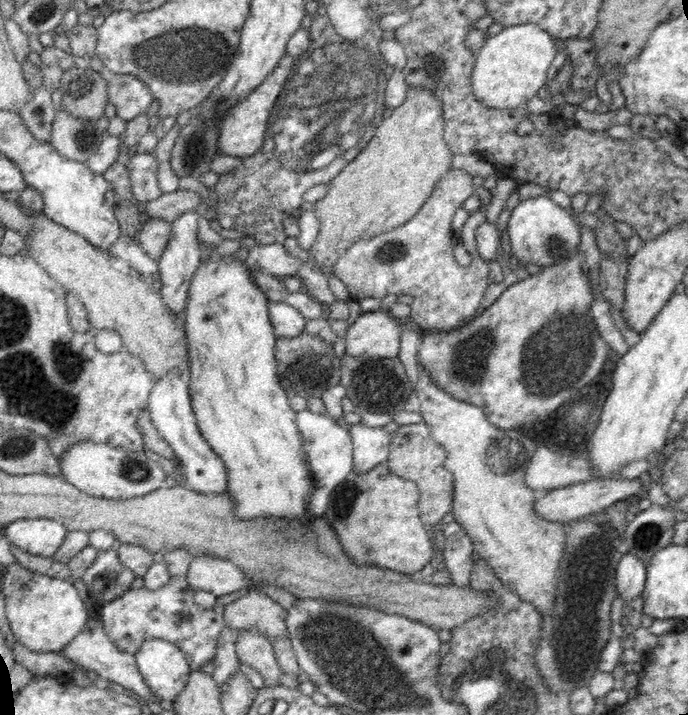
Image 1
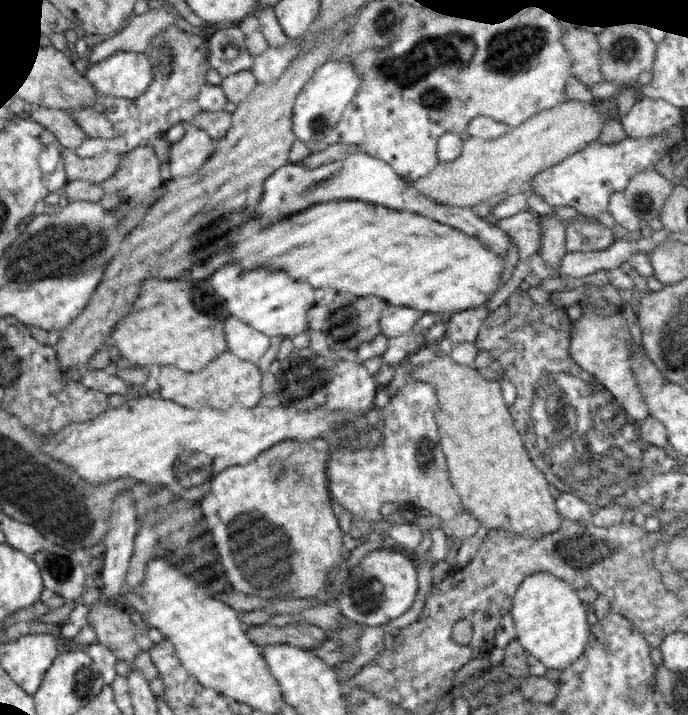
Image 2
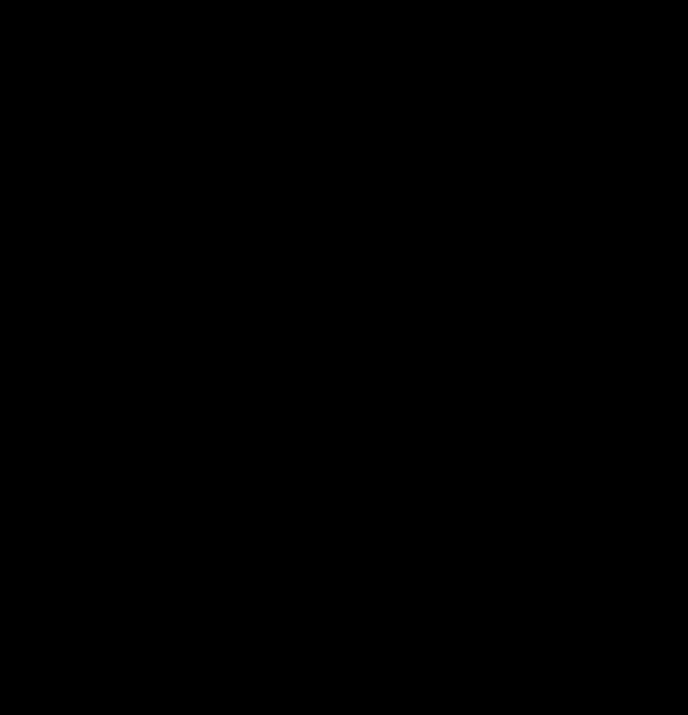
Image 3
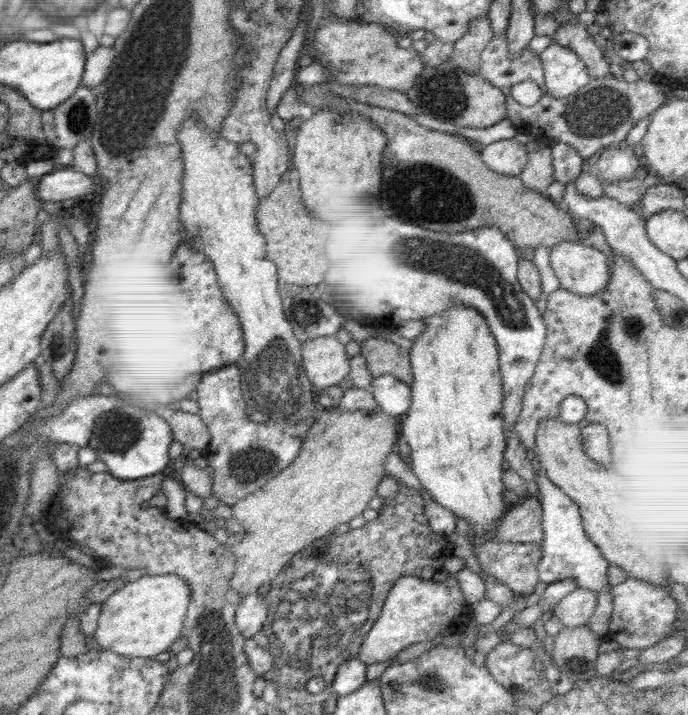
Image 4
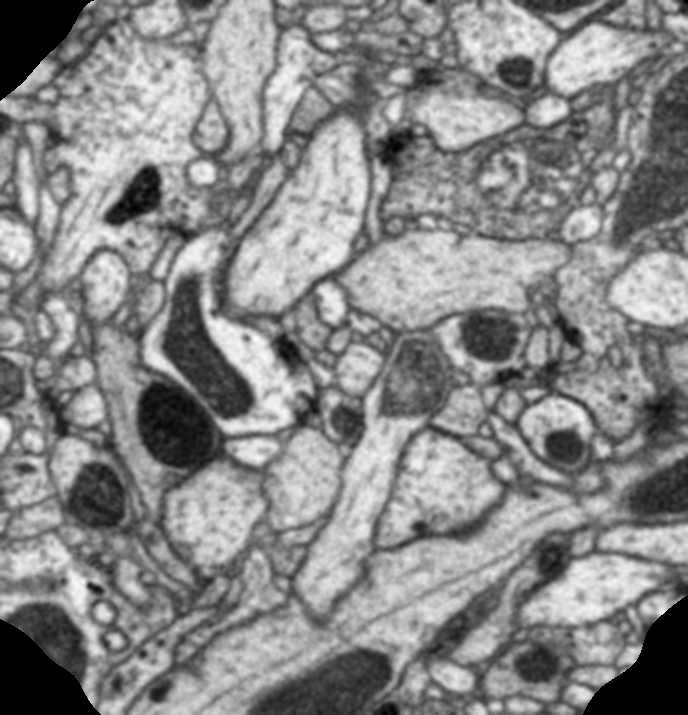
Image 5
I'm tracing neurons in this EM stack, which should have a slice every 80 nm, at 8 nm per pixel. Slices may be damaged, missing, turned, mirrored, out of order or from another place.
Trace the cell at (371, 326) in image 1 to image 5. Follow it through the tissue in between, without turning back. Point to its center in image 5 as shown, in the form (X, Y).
(357, 368)

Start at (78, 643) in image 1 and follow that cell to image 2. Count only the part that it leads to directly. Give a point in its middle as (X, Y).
(135, 38)

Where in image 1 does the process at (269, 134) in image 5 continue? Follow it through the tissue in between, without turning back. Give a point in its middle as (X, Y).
(84, 202)

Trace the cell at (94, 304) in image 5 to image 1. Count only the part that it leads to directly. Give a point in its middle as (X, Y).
(106, 471)

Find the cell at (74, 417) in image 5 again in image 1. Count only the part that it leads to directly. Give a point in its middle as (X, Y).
(219, 577)

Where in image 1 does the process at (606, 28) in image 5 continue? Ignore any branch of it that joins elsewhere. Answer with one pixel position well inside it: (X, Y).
(277, 6)

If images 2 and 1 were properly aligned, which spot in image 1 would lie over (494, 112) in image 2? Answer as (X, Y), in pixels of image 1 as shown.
(60, 314)

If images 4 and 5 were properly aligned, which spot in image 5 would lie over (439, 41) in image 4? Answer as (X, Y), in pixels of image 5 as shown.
(66, 536)

